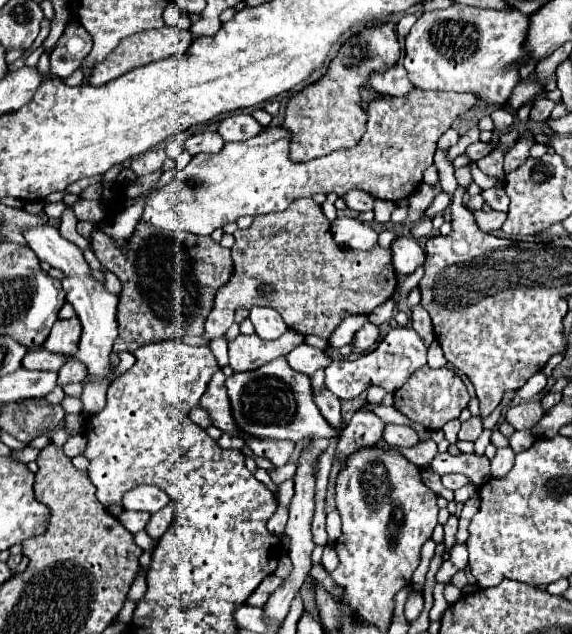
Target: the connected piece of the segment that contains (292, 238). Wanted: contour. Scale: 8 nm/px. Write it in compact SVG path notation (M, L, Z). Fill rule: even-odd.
M311 197L295 199L285 211L257 215L249 229L237 229L233 237L235 273L229 283L217 291L215 307L205 323L205 339L225 337L227 329L233 325L233 315L239 307L251 309L253 305L259 305L279 311L289 329L303 335L313 333L327 340L347 315L369 315L377 305L391 299L397 287L397 273L391 265L391 249L383 249L379 245L369 251L339 247L331 237L329 219L323 215L321 205L317 205Z

